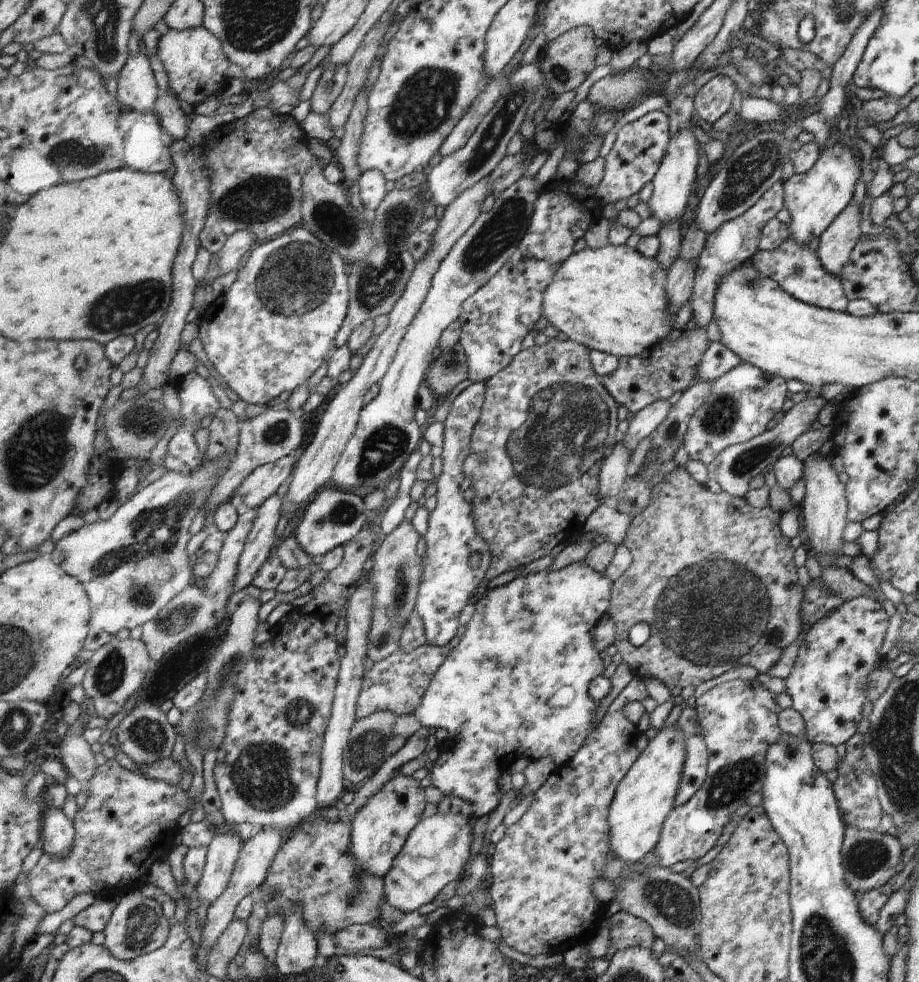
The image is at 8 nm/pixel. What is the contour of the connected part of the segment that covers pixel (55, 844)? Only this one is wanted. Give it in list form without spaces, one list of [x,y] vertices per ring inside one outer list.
[[[49,806],[43,820],[43,852],[47,856],[67,860],[75,850],[77,828],[61,808]]]

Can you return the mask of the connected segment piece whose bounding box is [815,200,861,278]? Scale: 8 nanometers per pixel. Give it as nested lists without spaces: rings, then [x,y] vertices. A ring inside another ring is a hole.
[[[851,200],[847,208],[843,208],[835,216],[835,220],[823,230],[823,234],[817,240],[815,256],[819,258],[823,268],[831,272],[835,278],[839,278],[843,264],[847,264],[855,244],[861,238],[859,218],[861,208],[857,208],[857,204]]]

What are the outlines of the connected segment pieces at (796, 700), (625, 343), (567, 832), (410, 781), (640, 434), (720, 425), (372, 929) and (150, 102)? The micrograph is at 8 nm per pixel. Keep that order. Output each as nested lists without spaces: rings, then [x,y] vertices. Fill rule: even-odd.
[[[853,598],[847,600],[843,606],[839,606],[829,618],[823,618],[817,624],[813,624],[809,632],[803,636],[797,648],[793,670],[785,678],[785,692],[793,702],[791,708],[797,710],[803,718],[809,744],[829,744],[829,746],[847,744],[847,740],[857,734],[857,722],[865,718],[867,708],[871,704],[865,696],[867,674],[873,670],[873,666],[885,664],[879,650],[883,644],[887,622],[889,618],[877,600]]]
[[[607,244],[601,250],[591,250],[581,246],[577,248],[577,254],[563,264],[549,286],[545,294],[545,318],[559,332],[567,334],[571,342],[579,342],[589,350],[597,350],[615,358],[633,358],[661,344],[669,334],[675,334],[675,316],[669,312],[665,282],[667,270],[659,266],[659,260],[641,256],[635,248]]]
[[[635,678],[633,682],[629,682],[609,704],[603,720],[599,720],[599,726],[587,736],[583,748],[575,754],[575,758],[565,768],[549,776],[549,780],[533,794],[533,800],[521,820],[505,828],[505,836],[491,846],[489,864],[493,886],[487,892],[493,900],[491,908],[495,910],[497,926],[509,948],[529,956],[553,952],[565,954],[575,946],[589,944],[597,928],[601,926],[599,922],[605,918],[605,904],[593,896],[591,886],[595,880],[603,878],[603,868],[607,866],[611,856],[615,858],[609,832],[609,808],[615,798],[617,786],[641,754],[635,748],[635,740],[641,732],[625,718],[623,706],[629,702],[643,704],[647,698],[649,696],[645,692],[643,680]]]
[[[395,776],[391,782],[383,786],[383,790],[371,798],[353,818],[351,822],[351,854],[357,856],[361,868],[365,872],[371,872],[377,878],[385,878],[391,868],[395,866],[395,860],[407,846],[407,840],[411,832],[425,820],[427,812],[427,798],[425,788],[419,784],[419,780],[411,776]]]
[[[657,400],[657,402],[649,404],[649,406],[645,406],[643,410],[639,410],[633,416],[633,420],[629,422],[627,434],[621,438],[625,448],[629,452],[633,452],[637,442],[641,442],[643,438],[651,436],[657,430],[657,426],[667,418],[669,410],[671,410],[671,404],[667,400]]]
[[[739,364],[721,378],[713,380],[709,398],[695,410],[683,434],[683,448],[689,460],[699,460],[709,466],[725,448],[745,444],[747,440],[765,432],[767,422],[781,410],[783,400],[789,396],[785,378],[767,374],[751,364]]]
[[[363,924],[351,926],[345,932],[335,934],[339,950],[369,950],[369,948],[385,948],[387,946],[387,928],[385,924]]]
[[[139,52],[137,56],[129,56],[121,70],[117,88],[117,98],[121,104],[137,112],[155,112],[159,92],[161,88],[155,80],[147,54]]]

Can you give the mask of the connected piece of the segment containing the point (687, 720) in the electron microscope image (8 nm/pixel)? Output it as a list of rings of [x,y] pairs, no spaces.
[[[683,706],[681,714],[675,722],[677,728],[685,734],[685,762],[683,762],[683,776],[679,780],[677,796],[675,796],[675,808],[687,804],[695,792],[699,792],[701,784],[707,778],[707,746],[701,736],[695,736],[693,732],[693,722],[697,722],[697,714],[693,708]]]

